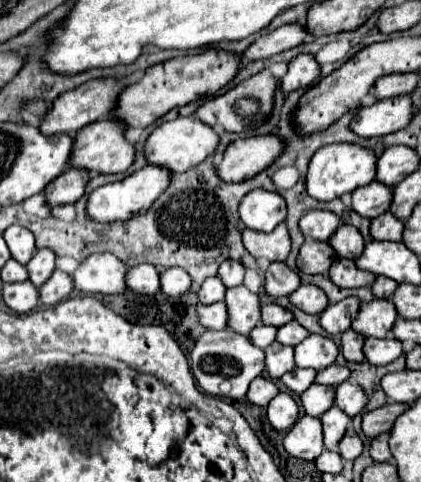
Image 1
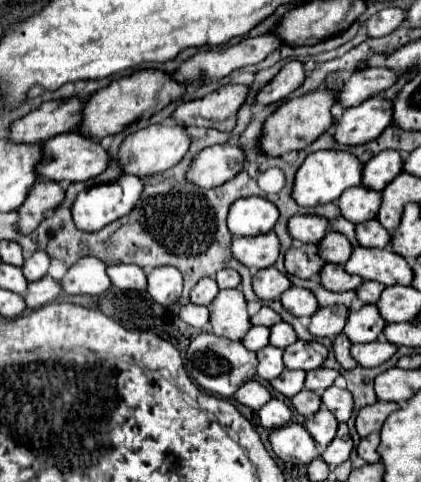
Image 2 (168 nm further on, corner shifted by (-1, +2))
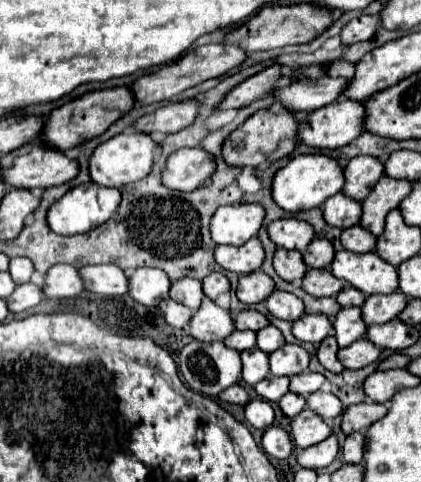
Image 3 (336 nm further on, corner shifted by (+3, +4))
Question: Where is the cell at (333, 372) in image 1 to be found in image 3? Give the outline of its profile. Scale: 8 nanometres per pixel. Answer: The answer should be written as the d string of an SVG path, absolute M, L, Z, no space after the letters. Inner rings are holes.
M302 372L302 374L296 374L290 378L290 392L294 394L300 394L300 396L308 396L312 392L316 392L322 384L324 384L324 376L322 374L316 374L316 372Z

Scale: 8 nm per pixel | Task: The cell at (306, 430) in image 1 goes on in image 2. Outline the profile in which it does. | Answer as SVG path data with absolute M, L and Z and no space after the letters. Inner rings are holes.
M288 424L272 430L270 444L274 454L284 462L288 462L288 458L294 458L300 464L310 464L322 454L320 448L314 444L314 438L306 432L304 424Z

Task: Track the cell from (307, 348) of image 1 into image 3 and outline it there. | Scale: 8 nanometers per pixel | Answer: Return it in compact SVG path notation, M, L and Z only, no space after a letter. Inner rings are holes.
M284 344L270 354L270 374L272 376L296 376L308 370L310 356L298 344Z

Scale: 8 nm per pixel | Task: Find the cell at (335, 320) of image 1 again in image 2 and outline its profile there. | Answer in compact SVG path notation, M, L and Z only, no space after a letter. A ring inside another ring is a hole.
M342 304L330 308L318 308L318 312L312 316L308 330L316 338L334 338L344 330L346 316L348 308L342 308Z

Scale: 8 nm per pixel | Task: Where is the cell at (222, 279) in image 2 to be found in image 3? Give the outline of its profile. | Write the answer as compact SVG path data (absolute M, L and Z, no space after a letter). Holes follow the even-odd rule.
M214 272L214 274L210 274L210 276L206 276L202 280L202 288L204 288L204 294L210 300L216 300L218 294L230 292L230 282L228 282L228 278L222 272Z

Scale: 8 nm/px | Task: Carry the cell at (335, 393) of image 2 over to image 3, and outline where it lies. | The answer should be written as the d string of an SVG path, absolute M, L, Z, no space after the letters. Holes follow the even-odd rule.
M318 390L306 398L306 408L316 412L326 422L330 422L332 418L336 418L342 412L342 402L334 394Z

